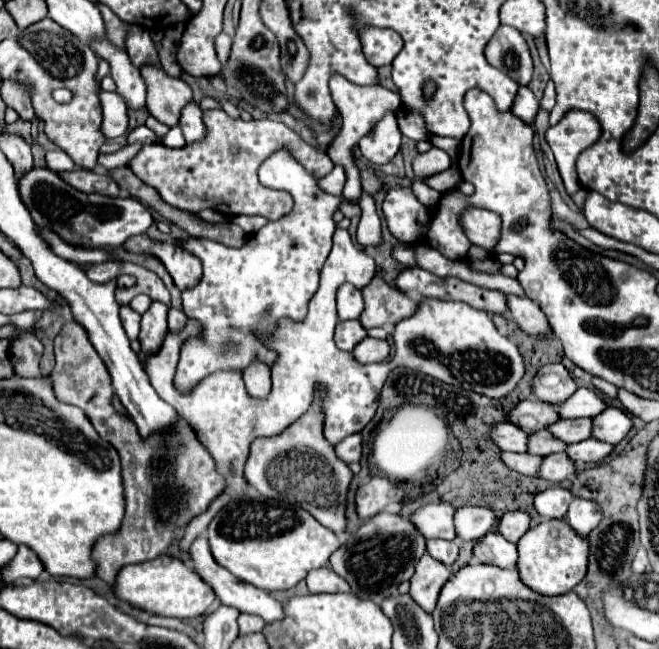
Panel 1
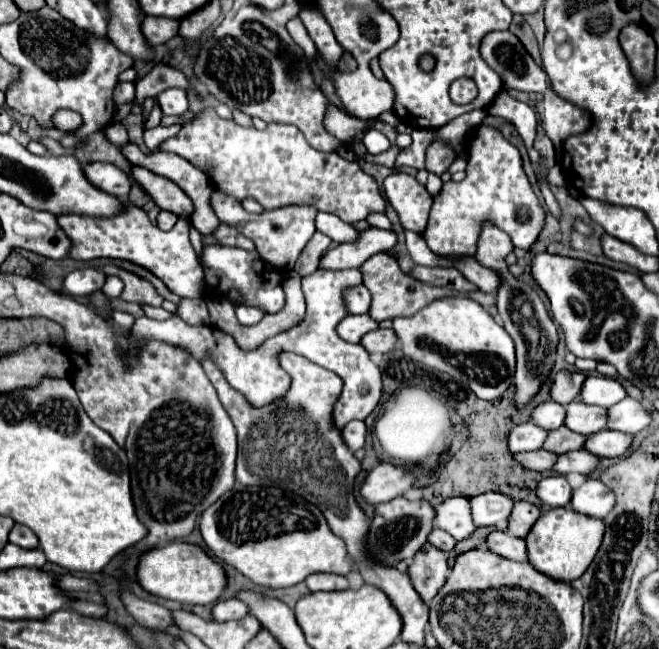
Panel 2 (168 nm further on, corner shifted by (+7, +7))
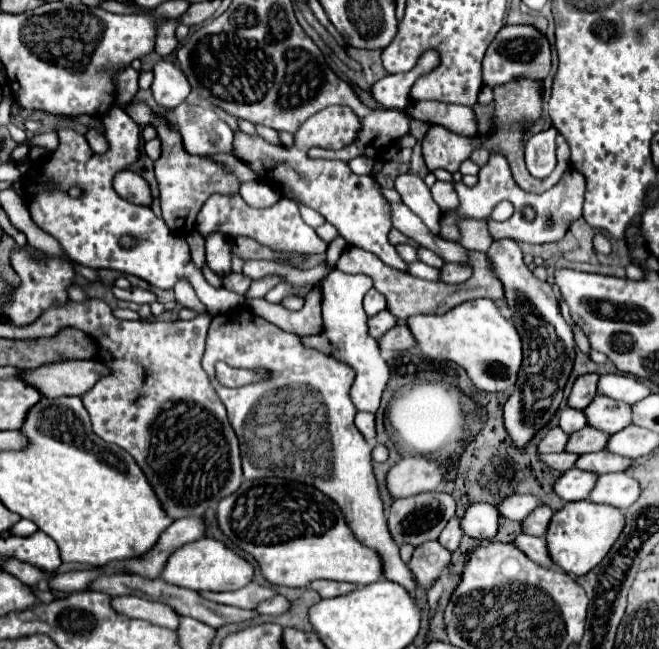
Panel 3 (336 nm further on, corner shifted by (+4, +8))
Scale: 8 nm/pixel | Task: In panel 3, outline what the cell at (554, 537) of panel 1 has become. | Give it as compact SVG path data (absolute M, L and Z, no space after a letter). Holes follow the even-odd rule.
M589 500L567 502L561 510L557 510L551 518L551 524L545 532L547 550L555 566L573 576L583 576L593 570L609 552L619 532L623 530L625 516L621 510L605 504L591 504Z

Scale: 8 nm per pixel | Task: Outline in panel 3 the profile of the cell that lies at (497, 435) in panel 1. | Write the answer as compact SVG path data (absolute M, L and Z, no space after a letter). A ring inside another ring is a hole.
M555 426L541 438L541 442L537 444L537 450L539 452L563 452L565 442L567 442L567 434L559 426Z

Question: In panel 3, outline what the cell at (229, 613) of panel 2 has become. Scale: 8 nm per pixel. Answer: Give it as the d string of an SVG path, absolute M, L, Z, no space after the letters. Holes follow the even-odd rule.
M273 596L271 600L263 600L259 608L255 608L259 614L283 614L289 608L289 602L283 596Z

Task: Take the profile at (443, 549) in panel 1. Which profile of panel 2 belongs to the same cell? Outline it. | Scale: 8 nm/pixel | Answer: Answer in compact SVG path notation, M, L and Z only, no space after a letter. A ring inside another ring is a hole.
M434 529L432 535L428 537L428 541L432 545L436 545L440 551L446 551L446 553L456 545L456 539L452 535L448 535L446 531L442 531L442 529Z

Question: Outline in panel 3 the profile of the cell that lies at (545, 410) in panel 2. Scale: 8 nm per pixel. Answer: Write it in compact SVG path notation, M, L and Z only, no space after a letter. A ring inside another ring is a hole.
M563 408L561 414L559 414L559 426L563 428L563 432L571 434L571 432L577 432L577 430L585 428L587 420L585 420L585 414L581 410Z

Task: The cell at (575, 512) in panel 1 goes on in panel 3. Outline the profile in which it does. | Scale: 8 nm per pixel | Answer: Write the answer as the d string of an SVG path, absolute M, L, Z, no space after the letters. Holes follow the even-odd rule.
M627 472L603 474L597 478L589 500L595 504L607 504L619 510L629 508L639 498L639 484Z

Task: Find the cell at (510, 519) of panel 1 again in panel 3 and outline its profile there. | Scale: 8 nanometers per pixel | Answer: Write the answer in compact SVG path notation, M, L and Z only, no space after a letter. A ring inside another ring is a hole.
M539 506L539 508L535 508L535 512L531 512L531 516L527 516L521 522L521 530L531 536L543 536L551 516L553 516L553 510L549 506Z

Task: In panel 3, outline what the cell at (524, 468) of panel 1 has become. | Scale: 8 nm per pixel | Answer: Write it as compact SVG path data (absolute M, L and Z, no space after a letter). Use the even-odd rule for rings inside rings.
M559 452L559 454L539 454L539 458L541 458L549 468L559 470L559 472L565 472L565 470L569 470L569 468L575 464L575 460L577 460L579 456L569 454L569 452Z

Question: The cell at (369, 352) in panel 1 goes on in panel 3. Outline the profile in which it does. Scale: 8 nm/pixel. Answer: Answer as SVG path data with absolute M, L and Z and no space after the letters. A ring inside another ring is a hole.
M397 324L395 328L391 328L387 334L383 334L379 338L379 348L383 352L393 352L393 350L407 350L415 346L415 340L411 336L411 332L407 330L405 324Z

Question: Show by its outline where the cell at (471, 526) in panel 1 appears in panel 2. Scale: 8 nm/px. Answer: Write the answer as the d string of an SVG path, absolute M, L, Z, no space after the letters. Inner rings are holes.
M484 493L480 497L472 497L470 501L472 501L472 515L476 527L504 525L514 507L514 501L502 493Z

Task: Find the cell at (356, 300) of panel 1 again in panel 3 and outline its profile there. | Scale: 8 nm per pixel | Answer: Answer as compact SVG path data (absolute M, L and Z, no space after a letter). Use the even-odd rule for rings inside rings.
M371 288L371 290L365 294L363 306L365 306L367 316L375 316L377 312L385 310L385 296L383 296L383 294L379 294L375 288Z

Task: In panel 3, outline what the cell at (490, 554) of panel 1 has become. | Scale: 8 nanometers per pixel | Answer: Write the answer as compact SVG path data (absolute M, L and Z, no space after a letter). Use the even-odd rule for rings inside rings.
M519 534L515 538L515 546L527 554L527 558L531 558L533 562L537 562L539 566L545 566L545 568L553 568L553 562L547 554L547 544L545 544L545 538L535 538L535 536L529 536L529 534Z

